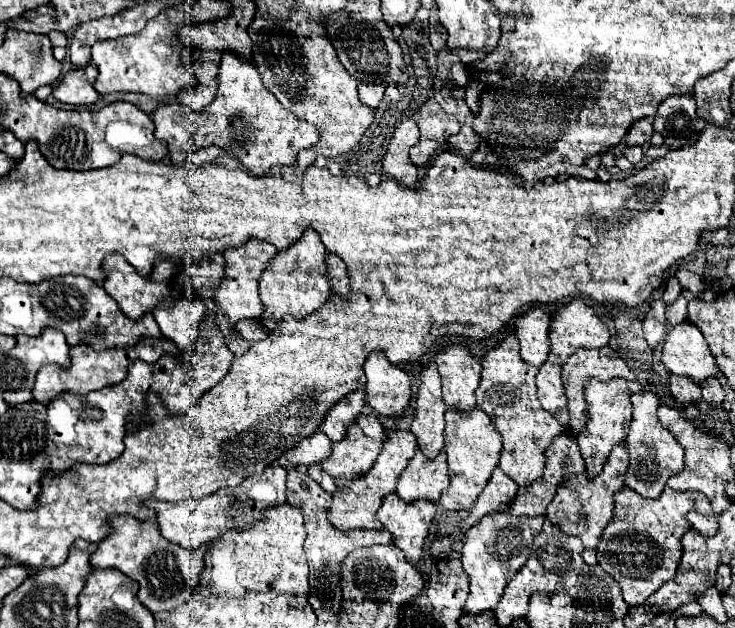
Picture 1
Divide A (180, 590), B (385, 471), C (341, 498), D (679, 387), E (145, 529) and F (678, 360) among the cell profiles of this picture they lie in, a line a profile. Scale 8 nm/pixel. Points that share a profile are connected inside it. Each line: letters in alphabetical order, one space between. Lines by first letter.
A E
B C
D
F

